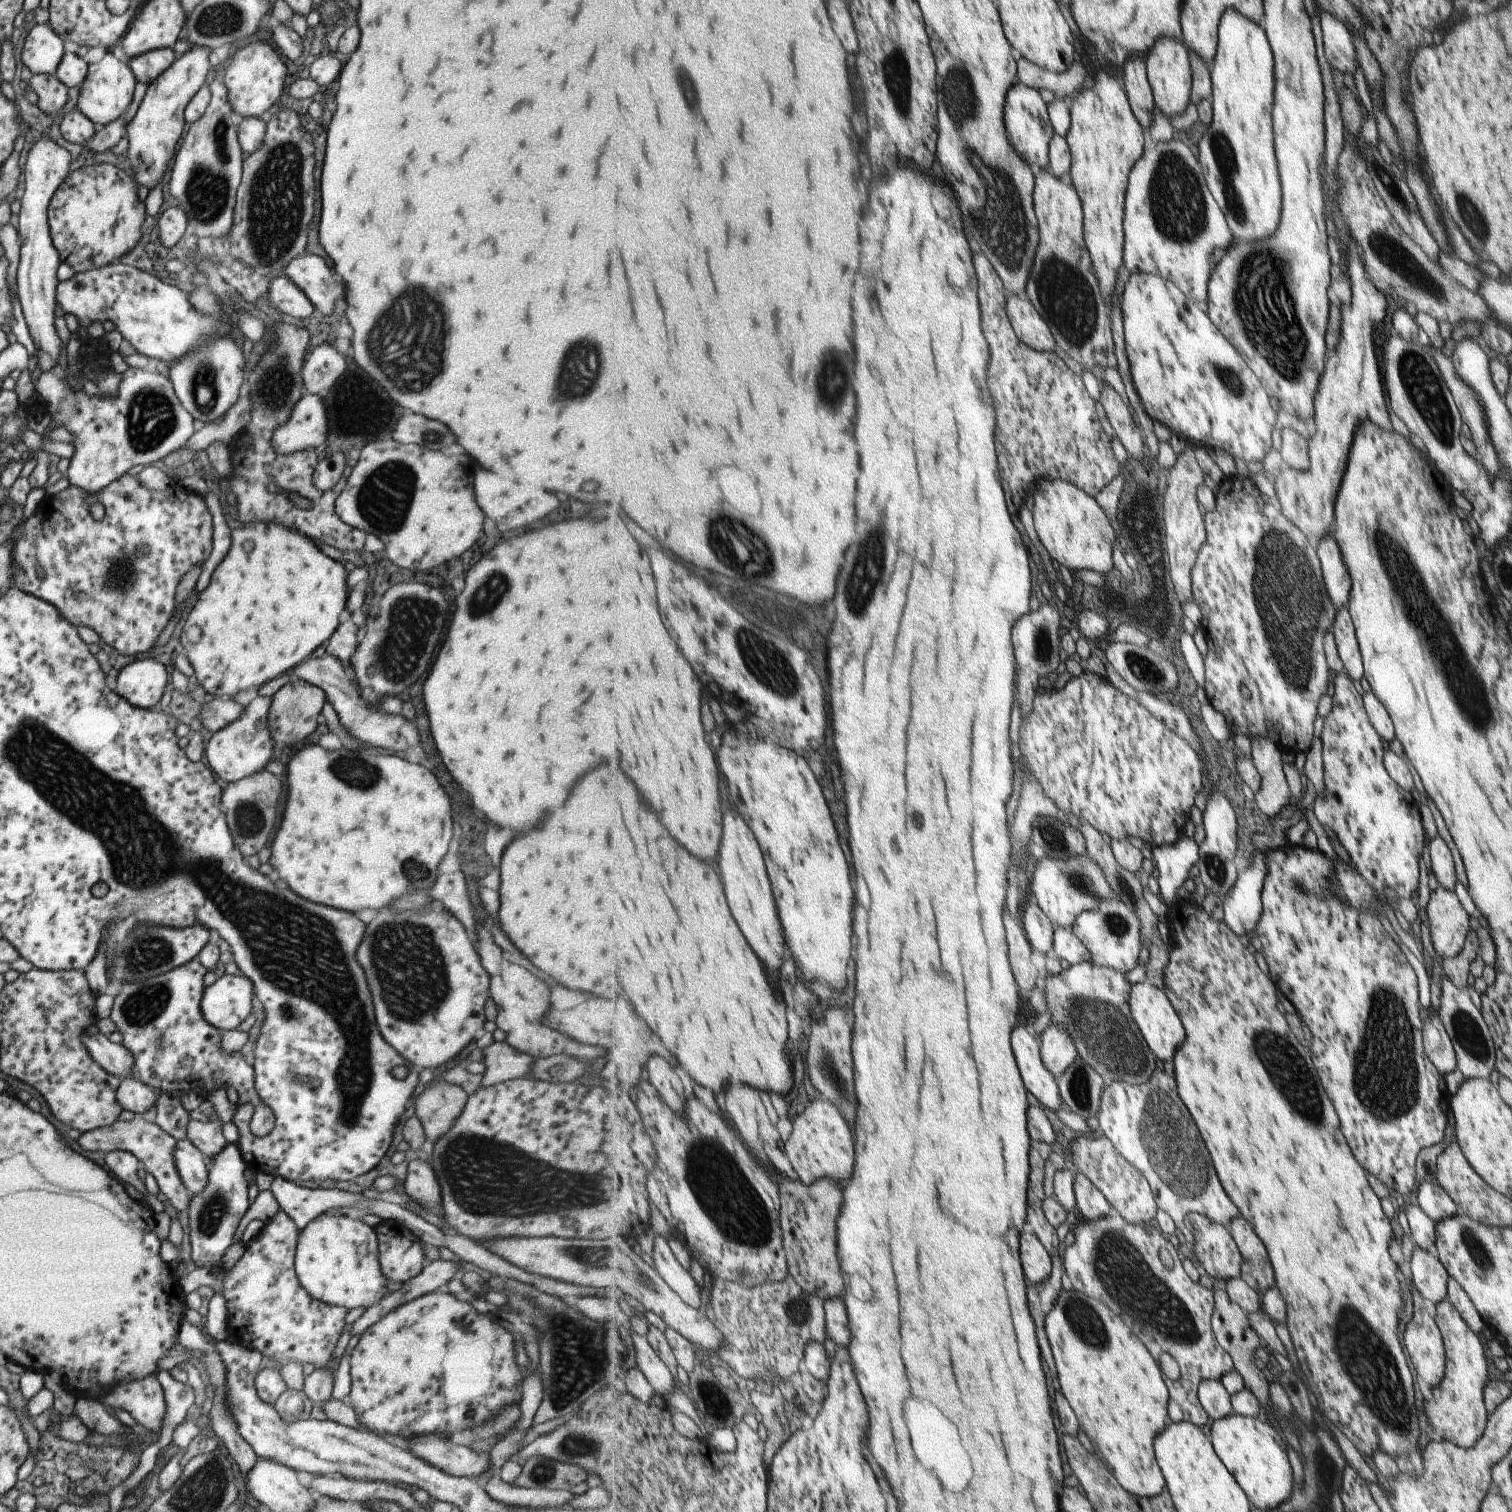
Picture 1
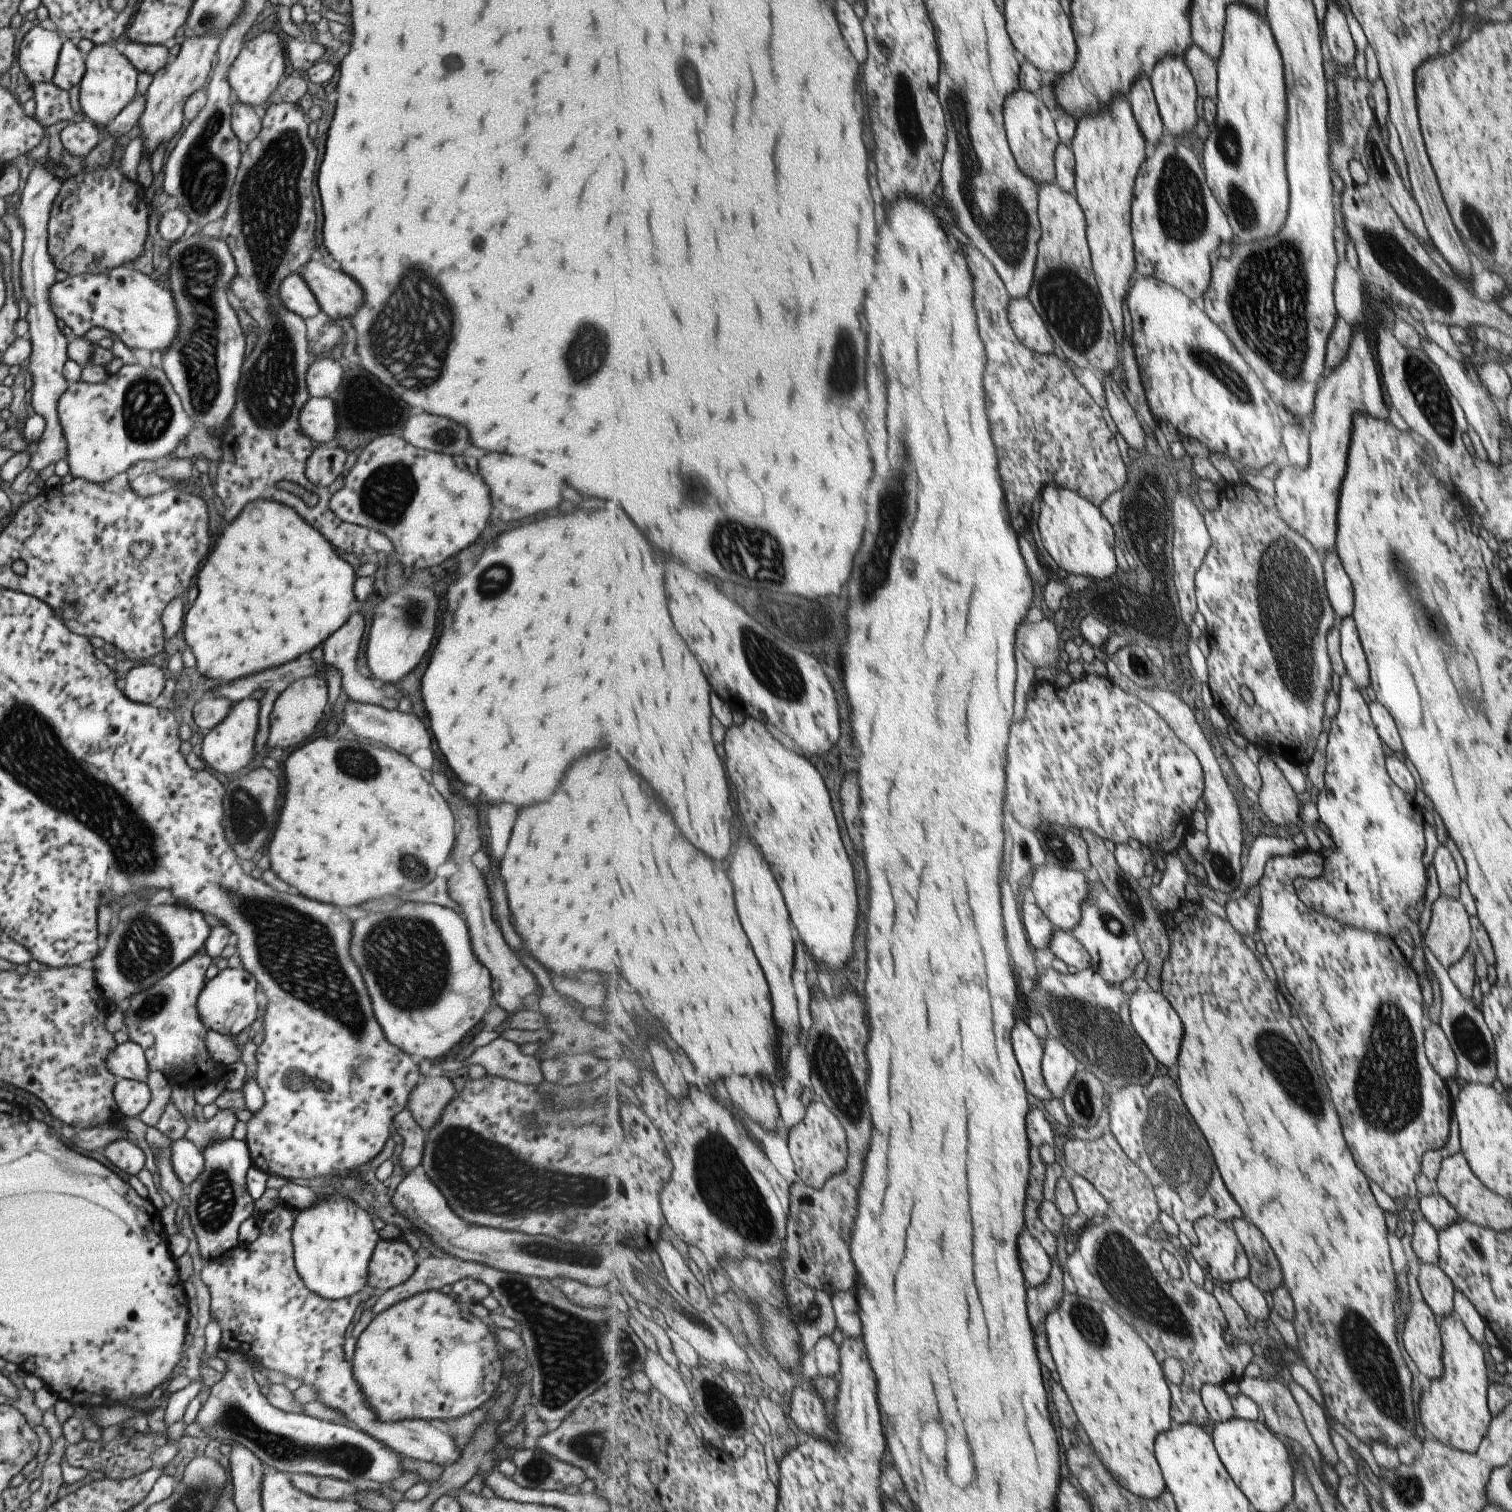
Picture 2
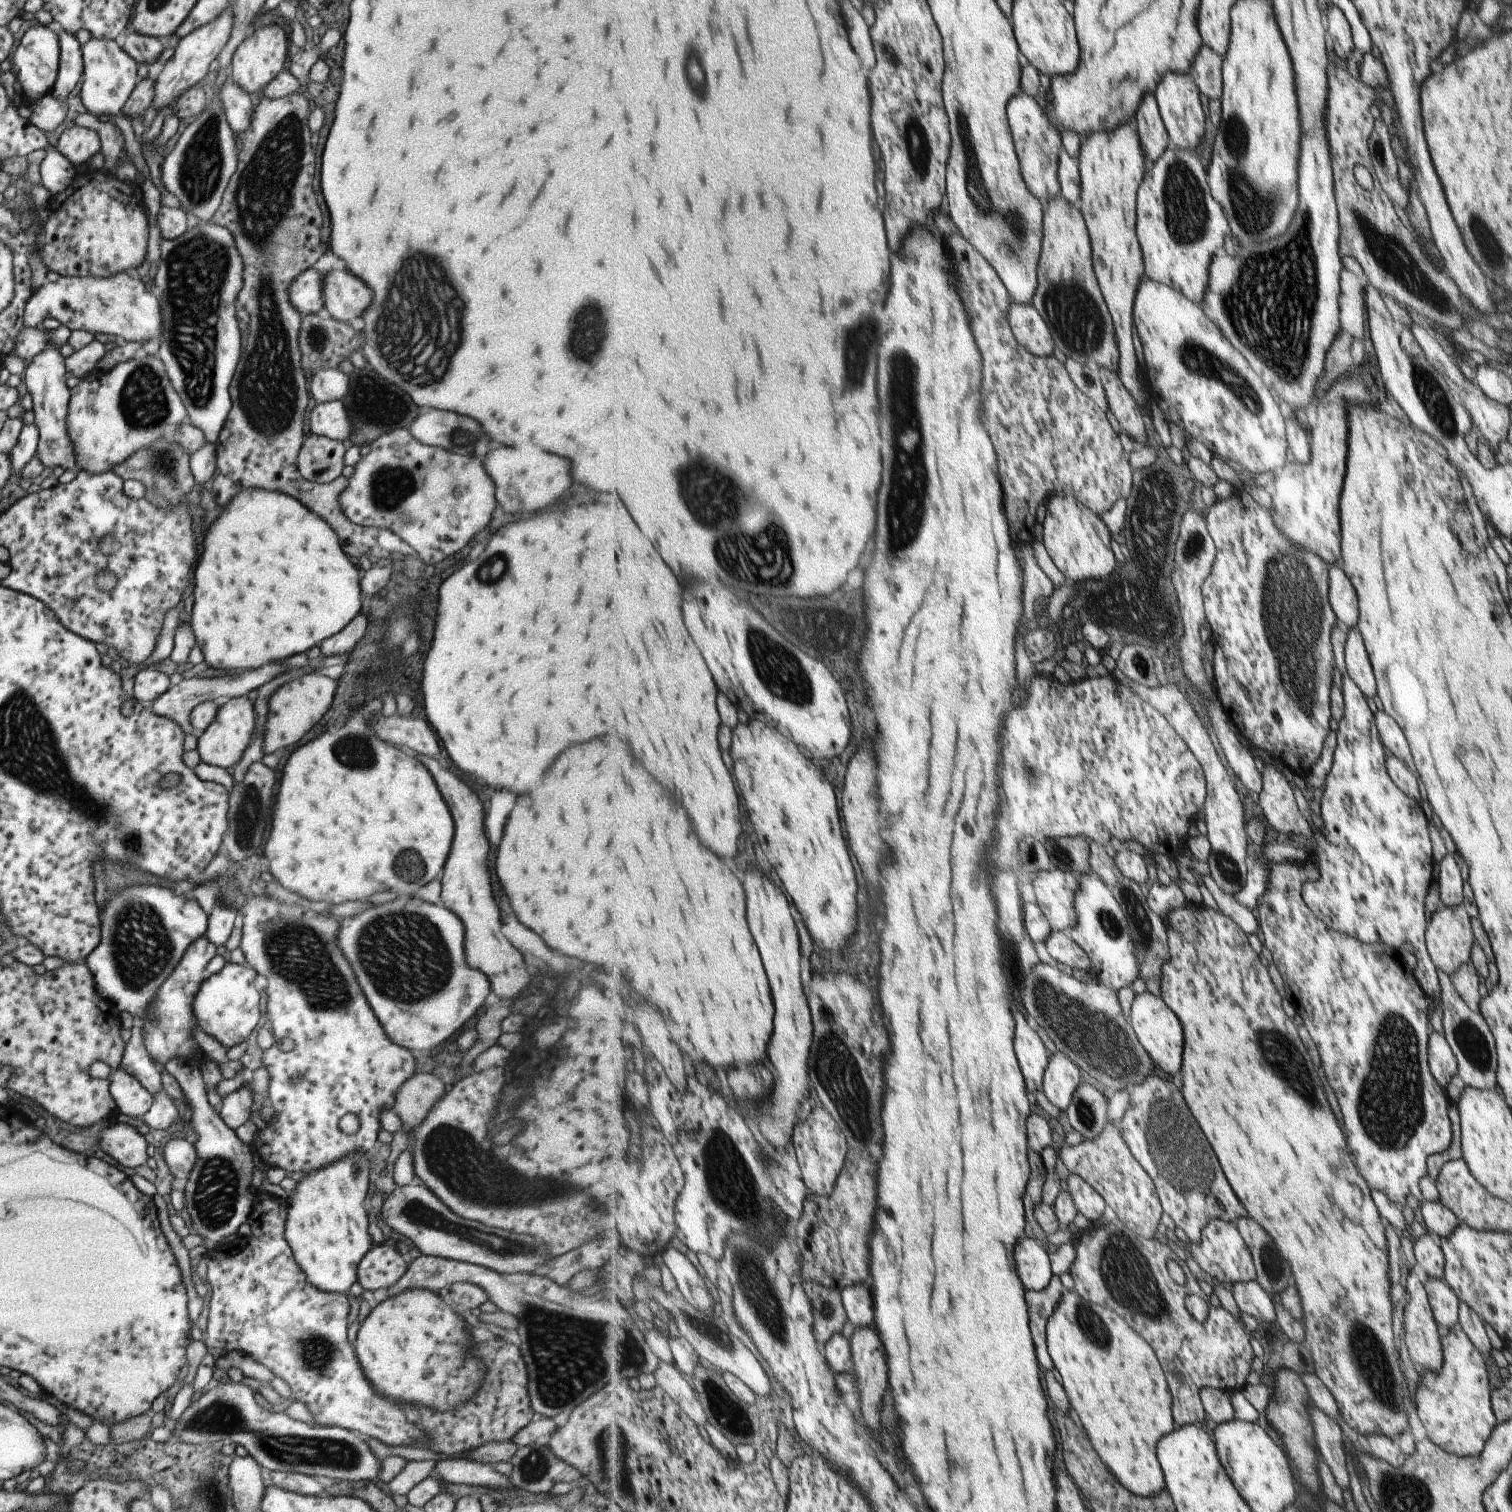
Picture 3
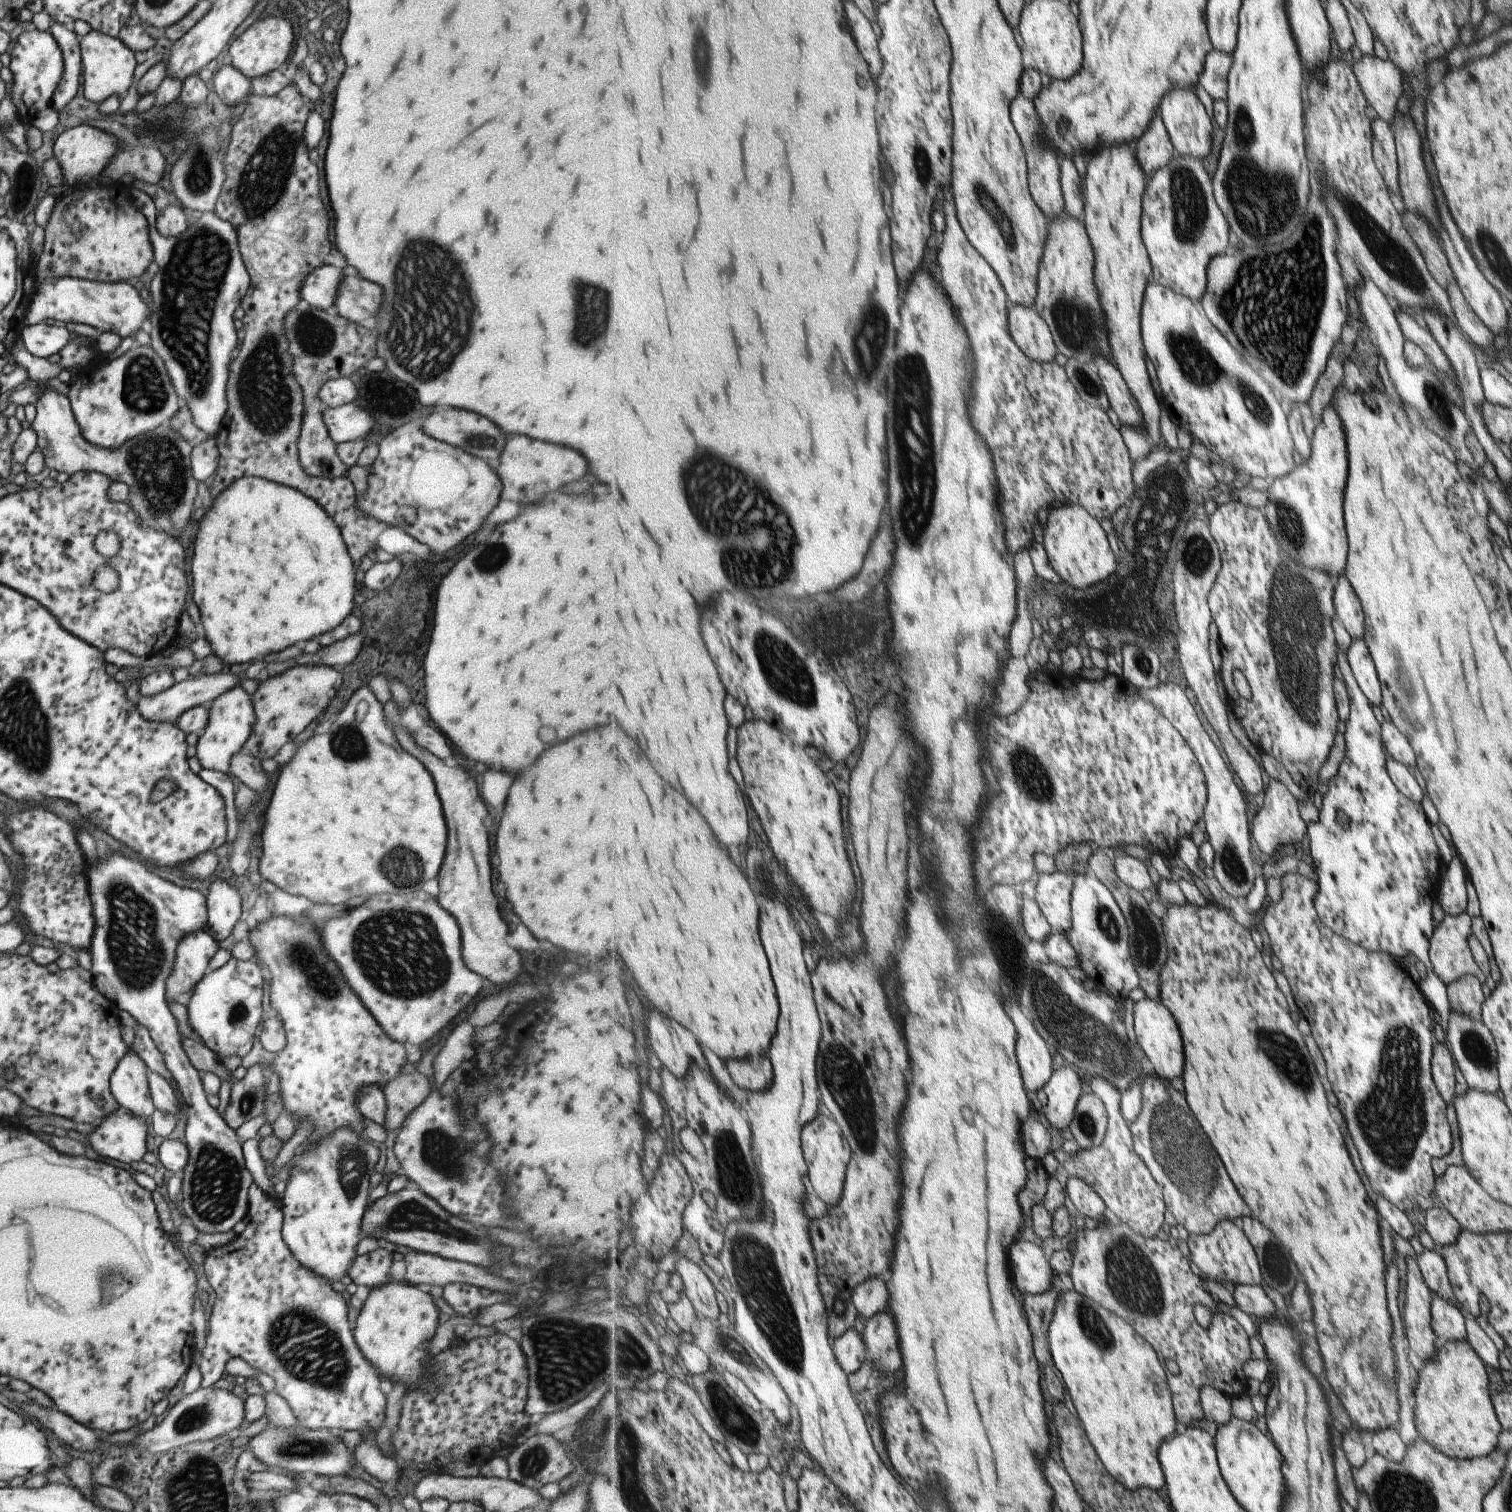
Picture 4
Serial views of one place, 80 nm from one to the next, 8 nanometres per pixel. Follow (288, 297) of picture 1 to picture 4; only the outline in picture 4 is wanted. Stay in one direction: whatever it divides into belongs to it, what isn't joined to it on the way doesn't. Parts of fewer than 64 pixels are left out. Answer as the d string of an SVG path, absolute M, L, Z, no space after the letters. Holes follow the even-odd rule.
M321 265L304 278L300 286L300 300L307 301L313 308L325 310L334 304L340 282L345 276L343 269Z

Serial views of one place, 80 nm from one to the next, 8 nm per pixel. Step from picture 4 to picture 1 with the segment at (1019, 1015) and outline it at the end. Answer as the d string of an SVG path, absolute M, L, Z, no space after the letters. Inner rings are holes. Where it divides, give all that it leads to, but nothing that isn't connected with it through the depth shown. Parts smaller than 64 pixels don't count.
M1019 1024L1013 1032L1013 1050L1029 1092L1035 1094L1044 1106L1053 1111L1059 1110L1062 1100L1059 1082L1045 1066L1041 1044L1023 1024Z

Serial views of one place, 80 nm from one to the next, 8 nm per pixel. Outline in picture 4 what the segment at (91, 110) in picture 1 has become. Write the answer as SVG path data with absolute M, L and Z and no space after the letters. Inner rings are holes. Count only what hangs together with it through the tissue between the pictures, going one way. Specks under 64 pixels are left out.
M93 29L78 37L78 45L80 69L83 74L83 96L91 102L99 103L111 94L118 94L120 98L123 98L125 91L131 86L131 75L136 65L133 59L134 52L118 37L112 37Z

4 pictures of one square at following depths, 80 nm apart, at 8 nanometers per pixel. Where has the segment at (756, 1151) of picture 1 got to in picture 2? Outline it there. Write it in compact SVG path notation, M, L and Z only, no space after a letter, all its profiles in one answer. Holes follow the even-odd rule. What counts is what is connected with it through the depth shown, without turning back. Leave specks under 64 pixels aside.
M733 1076L727 1080L727 1088L731 1092L731 1098L735 1102L736 1108L743 1109L753 1120L756 1120L765 1130L776 1131L777 1122L779 1122L779 1108L777 1108L777 1100L775 1100L775 1092L773 1092L773 1084L767 1078L755 1078L751 1080L749 1076Z

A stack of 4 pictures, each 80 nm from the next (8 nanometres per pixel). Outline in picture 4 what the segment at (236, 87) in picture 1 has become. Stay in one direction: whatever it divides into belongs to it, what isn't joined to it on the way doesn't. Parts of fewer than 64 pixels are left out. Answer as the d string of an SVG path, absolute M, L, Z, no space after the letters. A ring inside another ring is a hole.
M259 16L241 32L228 46L230 63L239 69L249 80L261 76L277 66L285 64L289 52L294 48L291 24L283 16Z

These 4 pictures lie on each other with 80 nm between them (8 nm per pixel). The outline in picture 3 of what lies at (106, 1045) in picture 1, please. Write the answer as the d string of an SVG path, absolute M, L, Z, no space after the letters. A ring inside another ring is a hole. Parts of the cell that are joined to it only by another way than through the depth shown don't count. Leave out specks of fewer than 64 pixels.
M135 1021L130 1028L131 1037L124 1046L122 1059L117 1066L134 1076L151 1096L155 1096L164 1089L161 1087L159 1072L142 1044L142 1032L139 1026L141 1024Z

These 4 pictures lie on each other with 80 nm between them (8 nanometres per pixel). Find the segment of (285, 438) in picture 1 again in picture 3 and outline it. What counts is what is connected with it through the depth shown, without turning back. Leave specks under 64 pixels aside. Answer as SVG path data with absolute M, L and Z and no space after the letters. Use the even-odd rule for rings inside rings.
M339 400L331 402L311 402L305 413L305 427L311 434L325 436L346 443L353 432L353 424Z

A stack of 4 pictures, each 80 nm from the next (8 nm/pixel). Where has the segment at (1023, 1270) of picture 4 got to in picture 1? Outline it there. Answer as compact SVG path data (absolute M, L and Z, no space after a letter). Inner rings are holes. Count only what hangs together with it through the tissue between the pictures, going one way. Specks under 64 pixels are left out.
M1035 1234L1021 1236L1021 1256L1025 1262L1025 1274L1031 1282L1039 1284L1052 1275L1052 1256Z

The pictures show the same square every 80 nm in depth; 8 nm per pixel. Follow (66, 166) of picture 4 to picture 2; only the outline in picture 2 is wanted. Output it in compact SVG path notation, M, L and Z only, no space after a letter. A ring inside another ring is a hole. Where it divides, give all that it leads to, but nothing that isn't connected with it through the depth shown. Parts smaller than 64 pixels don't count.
M65 122L65 128L60 133L61 146L69 154L85 156L97 144L97 129L93 123Z

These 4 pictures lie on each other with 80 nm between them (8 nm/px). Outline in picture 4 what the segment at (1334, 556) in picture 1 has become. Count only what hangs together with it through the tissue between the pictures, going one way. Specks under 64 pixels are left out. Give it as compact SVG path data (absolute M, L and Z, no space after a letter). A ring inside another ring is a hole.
M1344 575L1337 576L1334 580L1333 610L1351 639L1363 637L1363 612L1353 588Z

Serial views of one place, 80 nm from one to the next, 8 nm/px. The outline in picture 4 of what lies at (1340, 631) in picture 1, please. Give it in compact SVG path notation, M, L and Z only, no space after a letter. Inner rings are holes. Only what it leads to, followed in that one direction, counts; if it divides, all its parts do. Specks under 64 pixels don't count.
M1362 638L1351 639L1351 644L1345 651L1345 658L1349 670L1352 670L1353 678L1356 678L1357 686L1367 696L1369 702L1378 707L1381 704L1380 685Z

